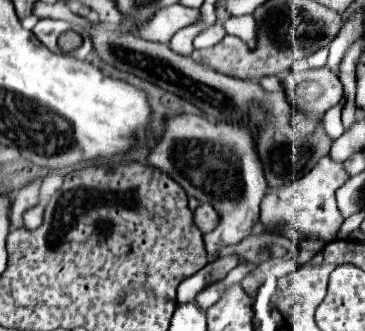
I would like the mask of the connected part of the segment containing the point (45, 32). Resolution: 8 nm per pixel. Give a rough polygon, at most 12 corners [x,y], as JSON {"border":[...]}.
{"border":[[38,20],[32,32],[48,50],[58,52],[58,36],[68,22]]}

